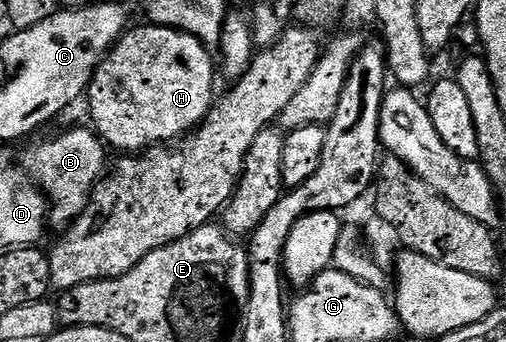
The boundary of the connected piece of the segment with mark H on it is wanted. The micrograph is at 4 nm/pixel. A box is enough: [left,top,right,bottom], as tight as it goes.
[88,24,216,152]

